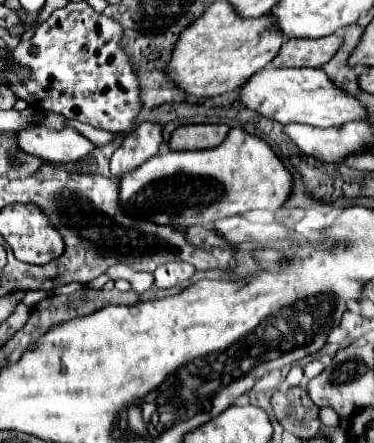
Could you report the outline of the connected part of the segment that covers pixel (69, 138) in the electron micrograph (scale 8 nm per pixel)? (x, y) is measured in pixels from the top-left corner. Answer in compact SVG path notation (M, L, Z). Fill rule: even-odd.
M32 126L16 132L16 144L22 152L52 164L76 162L94 150L94 144L72 128L56 130L46 126Z

